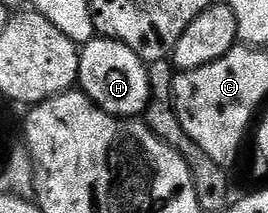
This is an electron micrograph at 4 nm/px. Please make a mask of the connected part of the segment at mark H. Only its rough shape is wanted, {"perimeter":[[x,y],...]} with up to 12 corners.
{"perimeter":[[103,36],[80,50],[80,92],[112,117],[140,118],[146,62]]}

